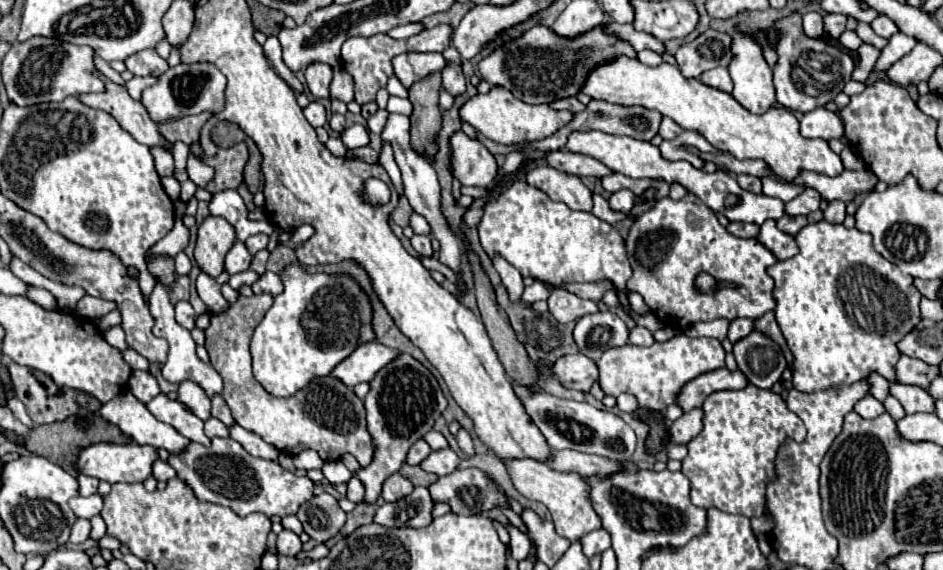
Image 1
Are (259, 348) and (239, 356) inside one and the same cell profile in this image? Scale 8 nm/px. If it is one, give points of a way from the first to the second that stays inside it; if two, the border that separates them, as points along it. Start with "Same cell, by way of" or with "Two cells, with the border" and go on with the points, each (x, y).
Two cells, with the border (274, 298), (271, 308), (253, 332), (250, 342), (250, 354), (252, 357), (252, 372), (255, 379), (263, 386), (267, 393), (283, 398)

